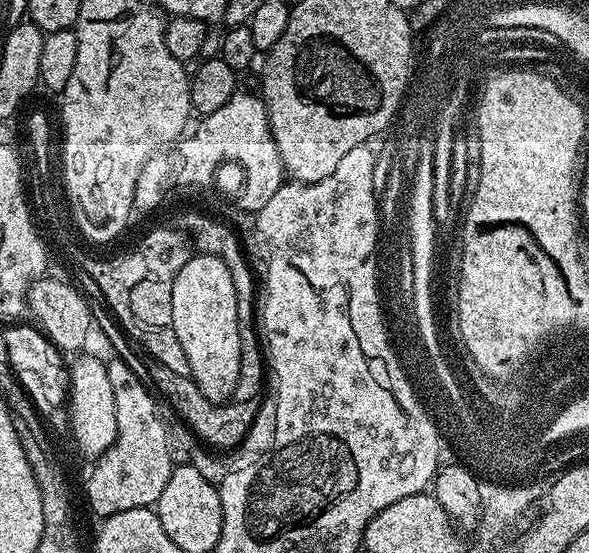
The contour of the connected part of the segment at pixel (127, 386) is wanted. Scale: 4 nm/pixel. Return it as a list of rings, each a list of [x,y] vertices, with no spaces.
[[[115,358],[106,365],[109,386],[113,388],[113,405],[117,409],[117,435],[107,451],[98,457],[87,483],[87,503],[99,517],[125,513],[125,509],[154,508],[173,470],[169,445],[157,420],[156,396],[125,361]]]

